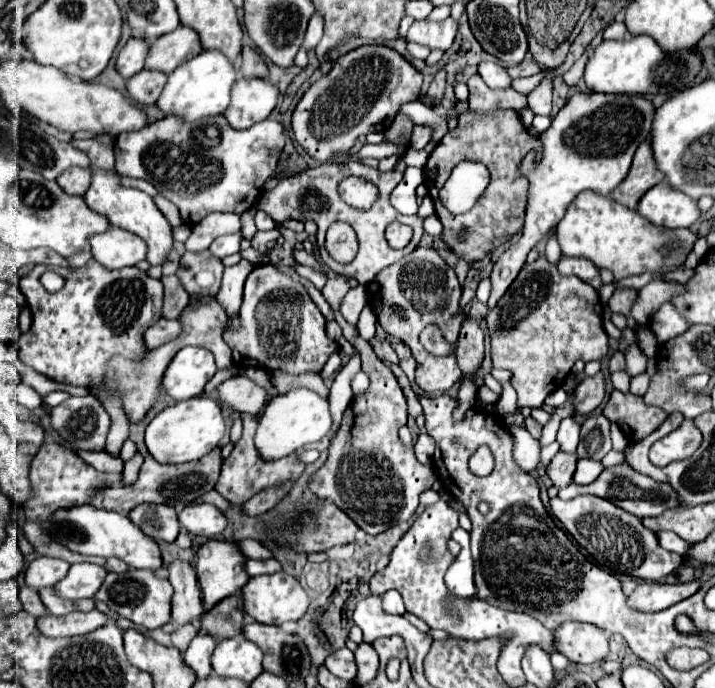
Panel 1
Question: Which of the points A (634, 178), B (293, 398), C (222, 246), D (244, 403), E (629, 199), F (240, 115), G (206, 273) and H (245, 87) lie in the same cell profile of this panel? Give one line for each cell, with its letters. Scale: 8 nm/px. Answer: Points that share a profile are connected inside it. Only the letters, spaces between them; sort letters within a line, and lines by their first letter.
A E
B
C
D
F H
G

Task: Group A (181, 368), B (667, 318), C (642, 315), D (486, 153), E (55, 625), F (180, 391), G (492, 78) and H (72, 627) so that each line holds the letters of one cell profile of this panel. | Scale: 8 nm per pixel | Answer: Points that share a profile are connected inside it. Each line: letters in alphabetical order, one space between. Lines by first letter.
A F
B
C
D
E H
G

